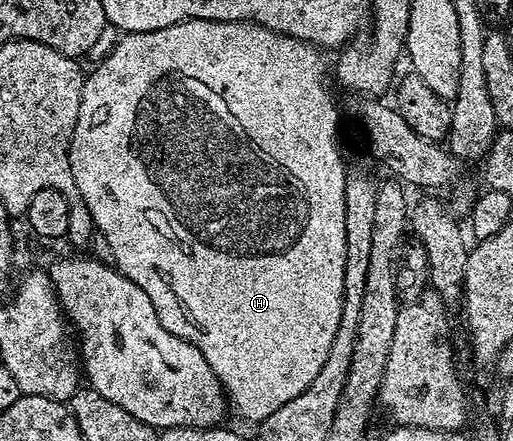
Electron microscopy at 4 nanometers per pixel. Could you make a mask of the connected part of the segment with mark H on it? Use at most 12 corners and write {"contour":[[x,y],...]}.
{"contour":[[258,23],[85,76],[113,266],[261,421],[344,297],[328,63]]}

